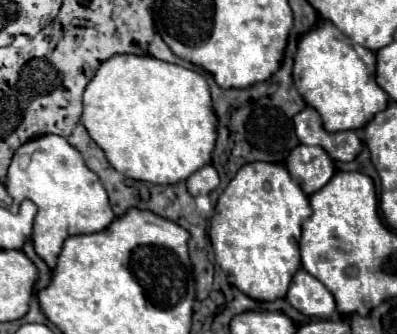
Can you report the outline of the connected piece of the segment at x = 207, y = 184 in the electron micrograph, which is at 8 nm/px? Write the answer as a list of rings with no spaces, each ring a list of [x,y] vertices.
[[[212,164],[200,168],[198,172],[194,172],[194,174],[186,180],[186,186],[188,186],[188,192],[190,192],[192,196],[210,194],[210,192],[218,186],[218,172],[216,172],[216,168],[212,168]]]

